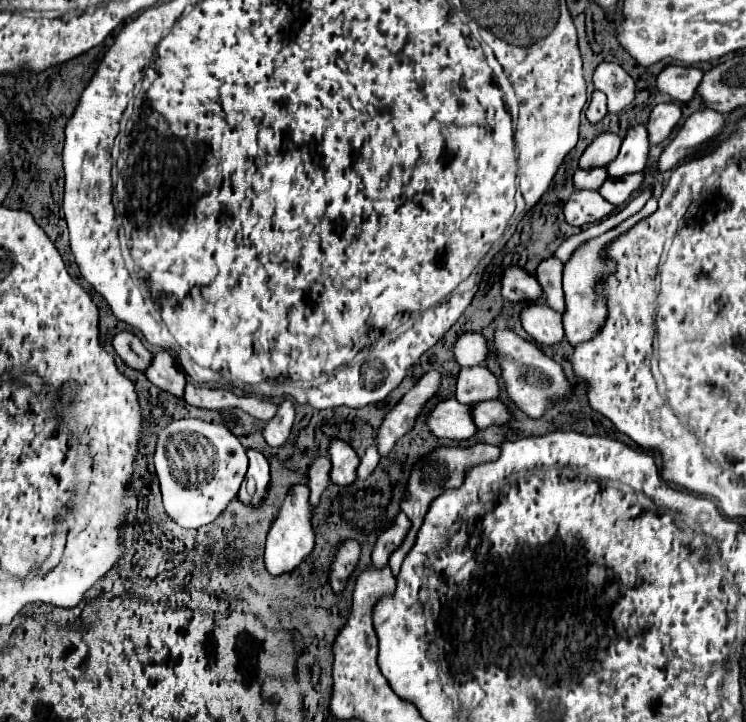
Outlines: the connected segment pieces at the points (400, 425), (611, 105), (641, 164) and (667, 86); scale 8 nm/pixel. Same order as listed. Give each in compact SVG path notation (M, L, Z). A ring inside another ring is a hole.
M439 371L425 373L415 383L415 387L395 405L395 409L387 413L379 429L379 437L377 437L377 447L379 447L381 457L389 455L395 443L415 427L417 417L423 413L425 403L439 391L439 385L441 385Z
M601 63L593 75L595 89L607 95L609 113L623 111L635 99L633 77L617 63Z
M637 125L633 129L629 129L627 137L623 139L617 159L607 165L607 171L611 177L641 173L647 167L647 159L649 159L647 127Z
M669 65L657 77L657 89L671 95L677 101L691 101L697 95L697 87L703 79L703 71L695 67Z

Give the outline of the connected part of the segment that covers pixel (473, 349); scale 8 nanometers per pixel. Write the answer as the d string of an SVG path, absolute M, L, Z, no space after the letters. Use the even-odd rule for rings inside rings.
M465 333L457 339L453 347L455 359L461 367L487 365L487 361L495 355L489 341L481 333Z

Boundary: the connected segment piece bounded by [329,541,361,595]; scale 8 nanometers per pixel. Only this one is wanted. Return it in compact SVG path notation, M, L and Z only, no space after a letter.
M347 541L347 543L343 543L343 547L339 547L335 561L333 561L333 567L331 567L331 575L329 575L331 587L337 595L343 593L351 573L355 571L355 567L359 563L359 557L361 557L361 545L359 543Z

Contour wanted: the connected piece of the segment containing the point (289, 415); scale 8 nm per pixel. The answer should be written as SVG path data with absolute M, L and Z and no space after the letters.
M283 401L277 409L275 419L271 423L265 423L263 437L271 447L283 447L291 435L291 427L295 421L295 407L291 401Z

